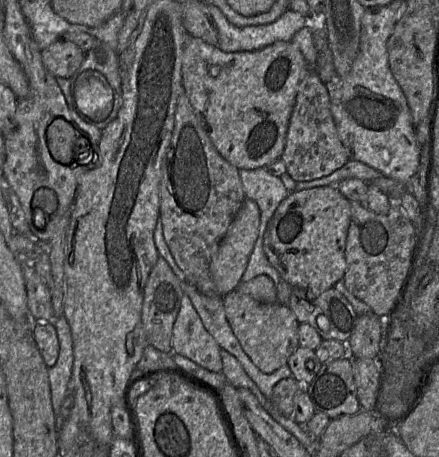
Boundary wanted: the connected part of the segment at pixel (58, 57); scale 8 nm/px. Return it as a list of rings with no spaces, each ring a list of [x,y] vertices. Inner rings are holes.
[[[60,39],[41,51],[46,69],[55,77],[70,79],[82,64],[85,52],[70,41]]]

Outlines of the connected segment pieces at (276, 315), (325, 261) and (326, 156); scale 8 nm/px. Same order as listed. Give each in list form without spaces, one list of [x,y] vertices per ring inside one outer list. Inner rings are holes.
[[[237,289],[223,297],[226,317],[244,352],[265,374],[271,374],[283,366],[300,346],[299,322],[293,311],[284,305],[262,303]]]
[[[324,186],[290,193],[268,223],[263,236],[264,253],[291,286],[319,295],[344,277],[350,218],[350,201],[337,187]]]
[[[307,69],[300,81],[281,159],[287,167],[287,173],[296,182],[309,182],[326,177],[351,159],[339,137],[327,87],[314,69]]]

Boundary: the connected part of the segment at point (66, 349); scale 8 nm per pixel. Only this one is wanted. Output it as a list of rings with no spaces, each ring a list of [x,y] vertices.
[[[64,316],[53,320],[59,341],[59,356],[56,364],[49,368],[50,389],[56,425],[62,427],[61,407],[68,393],[74,364],[74,350],[70,326]]]

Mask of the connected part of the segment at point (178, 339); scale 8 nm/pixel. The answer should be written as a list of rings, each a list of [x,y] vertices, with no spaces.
[[[185,292],[172,330],[172,348],[173,353],[178,353],[209,371],[222,372],[221,347],[204,327]]]

